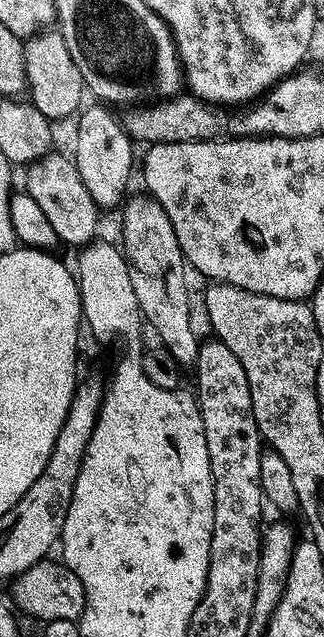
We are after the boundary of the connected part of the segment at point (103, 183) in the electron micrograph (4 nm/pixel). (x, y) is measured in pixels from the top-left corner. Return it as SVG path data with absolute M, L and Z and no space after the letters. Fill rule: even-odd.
M95 105L99 107L88 106L86 110L78 116L79 132L75 135L75 152L73 158L75 168L81 173L81 181L85 181L85 189L89 189L89 197L93 197L96 206L100 212L107 213L116 207L116 209L124 206L125 200L128 198L127 182L131 179L131 170L136 170L137 159L135 163L136 144L133 142L130 135L127 133L126 126L122 122L115 120L115 115L110 106Z

